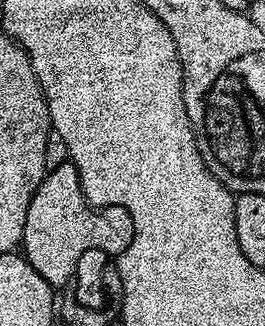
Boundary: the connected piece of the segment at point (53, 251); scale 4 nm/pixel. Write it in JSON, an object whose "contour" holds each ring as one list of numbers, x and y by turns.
{"contour":[[67,162,57,168,49,168,34,198,30,198,30,210,26,210,22,255,30,262,30,266,34,266,34,270,38,270,38,274,42,274,42,278,46,278,46,282,51,284,53,289,60,290,64,283,67,285,73,279,78,260,86,250,98,247,108,252,109,257,119,257,120,253,126,250,126,246,130,246,135,233,132,216,125,208,97,210,88,203,80,185,78,170,71,162]]}

